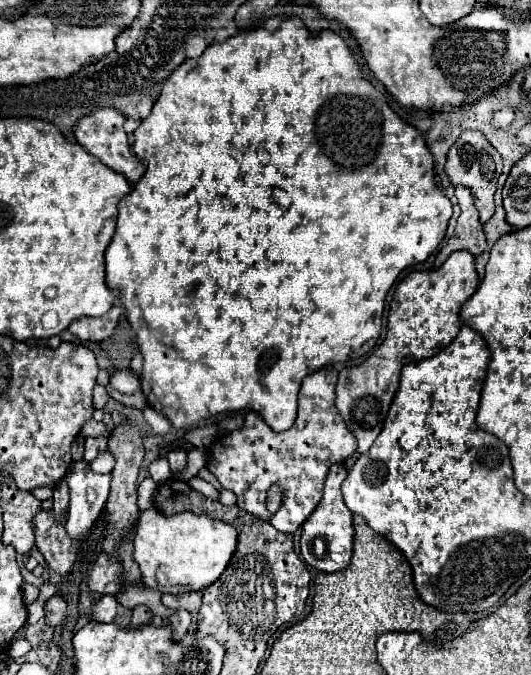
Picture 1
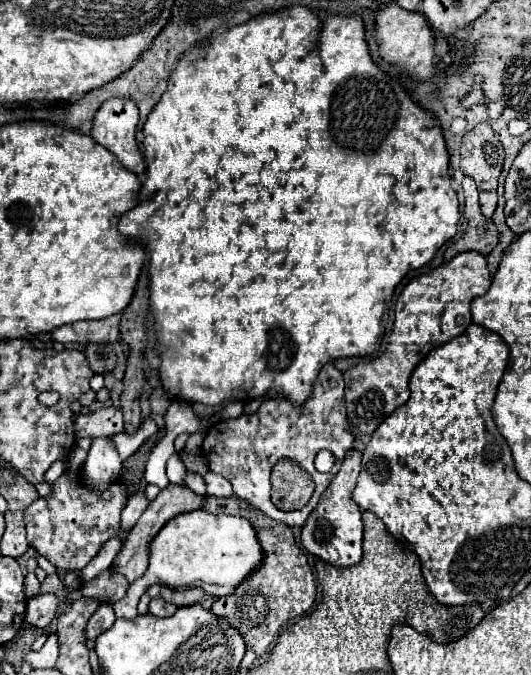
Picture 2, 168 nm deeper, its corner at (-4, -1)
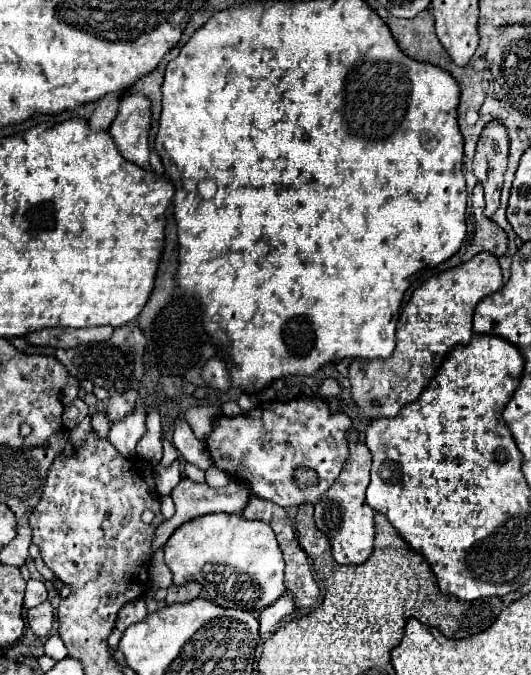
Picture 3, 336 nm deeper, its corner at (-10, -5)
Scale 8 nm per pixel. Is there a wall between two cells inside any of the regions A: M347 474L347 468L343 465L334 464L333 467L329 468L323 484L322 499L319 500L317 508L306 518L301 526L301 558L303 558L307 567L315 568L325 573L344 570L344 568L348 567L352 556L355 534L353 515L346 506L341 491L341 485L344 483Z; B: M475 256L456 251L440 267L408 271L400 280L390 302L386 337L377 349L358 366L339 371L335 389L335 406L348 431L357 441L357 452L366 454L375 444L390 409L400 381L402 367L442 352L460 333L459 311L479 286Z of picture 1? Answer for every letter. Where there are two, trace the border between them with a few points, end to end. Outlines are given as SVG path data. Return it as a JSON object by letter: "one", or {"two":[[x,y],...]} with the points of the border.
{"A":"one","B":"one"}

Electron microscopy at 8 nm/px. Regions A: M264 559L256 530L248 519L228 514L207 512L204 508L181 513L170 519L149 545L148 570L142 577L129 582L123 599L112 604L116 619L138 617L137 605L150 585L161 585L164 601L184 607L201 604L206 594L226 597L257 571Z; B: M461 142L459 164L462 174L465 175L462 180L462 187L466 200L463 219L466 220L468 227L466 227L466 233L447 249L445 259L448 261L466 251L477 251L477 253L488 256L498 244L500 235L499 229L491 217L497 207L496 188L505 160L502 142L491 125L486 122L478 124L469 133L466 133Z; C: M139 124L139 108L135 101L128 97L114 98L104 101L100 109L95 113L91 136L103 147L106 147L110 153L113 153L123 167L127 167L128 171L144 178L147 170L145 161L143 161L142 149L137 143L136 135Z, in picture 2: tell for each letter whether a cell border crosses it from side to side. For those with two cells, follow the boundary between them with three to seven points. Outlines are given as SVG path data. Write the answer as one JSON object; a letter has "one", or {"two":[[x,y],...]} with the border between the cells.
{"A":{"two":[[161,586],[167,585],[176,588],[198,586],[207,593]]},"B":{"two":[[465,176],[469,176],[474,181],[478,192],[479,208],[486,217],[490,218]]},"C":"one"}

